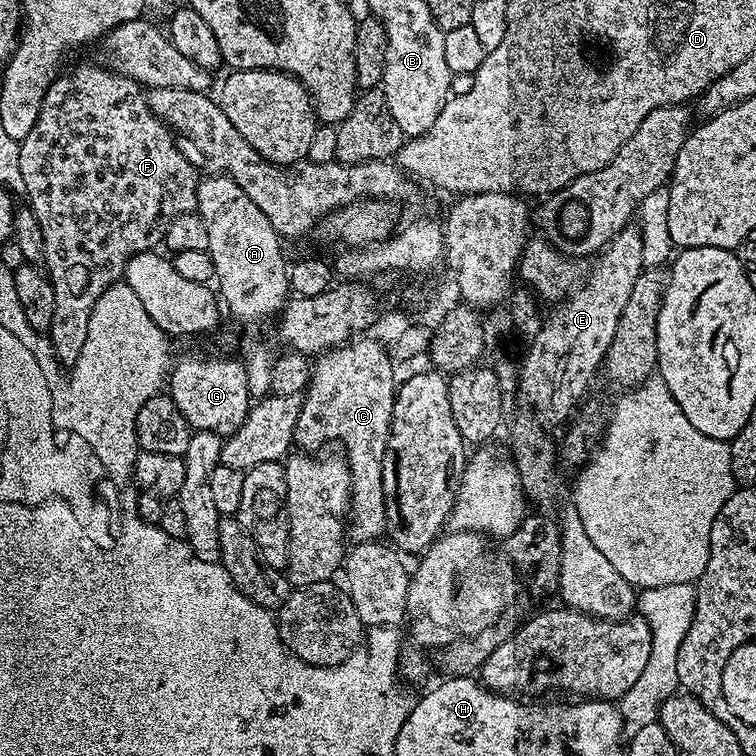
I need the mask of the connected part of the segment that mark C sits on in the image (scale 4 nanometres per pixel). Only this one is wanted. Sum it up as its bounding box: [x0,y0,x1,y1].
[294,338,398,544]

